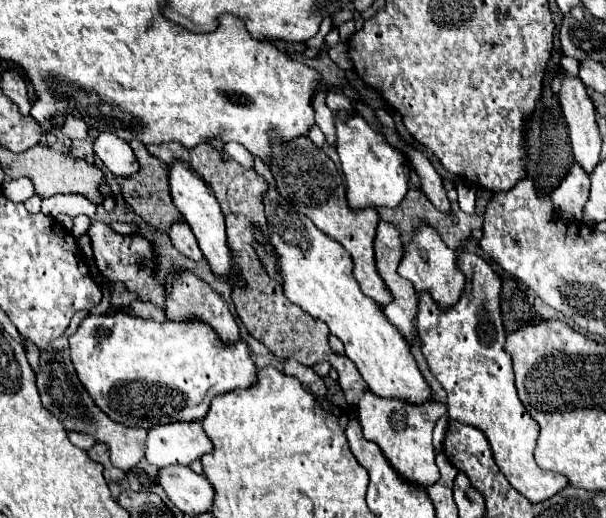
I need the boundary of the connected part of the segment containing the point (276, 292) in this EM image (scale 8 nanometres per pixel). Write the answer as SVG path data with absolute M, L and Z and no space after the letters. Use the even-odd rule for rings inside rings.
M173 141L173 143L161 143L161 145L149 145L147 147L155 157L159 157L161 161L165 161L167 165L171 165L173 161L185 161L197 175L201 175L207 185L213 189L223 215L225 215L225 223L227 223L227 237L229 237L229 247L237 259L237 267L241 269L241 275L245 279L245 287L235 287L233 289L233 303L237 307L237 313L243 321L243 325L247 327L247 331L259 339L265 347L271 349L271 353L279 359L297 359L299 363L313 367L319 361L329 361L331 367L337 369L339 373L339 385L345 393L347 403L357 405L363 391L367 389L367 385L361 379L361 373L357 371L355 363L345 357L345 355L337 355L333 353L333 349L329 349L327 337L329 337L329 329L323 321L313 319L311 315L307 315L305 311L301 311L301 307L289 303L289 299L285 299L281 283L277 283L275 279L271 279L265 271L265 267L261 265L257 251L253 247L255 243L255 231L261 231L265 237L269 237L269 225L263 213L263 195L267 193L269 185L267 181L257 175L253 169L245 169L243 165L239 165L235 159L221 155L217 149L213 149L211 145L203 143L195 149L187 149L185 145Z

